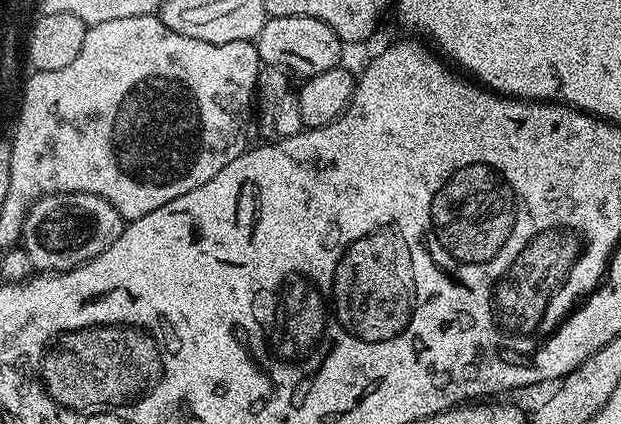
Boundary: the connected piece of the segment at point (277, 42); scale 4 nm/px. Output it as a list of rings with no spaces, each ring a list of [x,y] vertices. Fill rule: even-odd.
[[[311,16],[266,17],[263,32],[259,32],[255,45],[264,65],[276,66],[281,72],[290,70],[293,74],[301,74],[300,76],[327,72],[342,61],[341,39],[332,28],[323,24],[323,20],[315,20]]]

